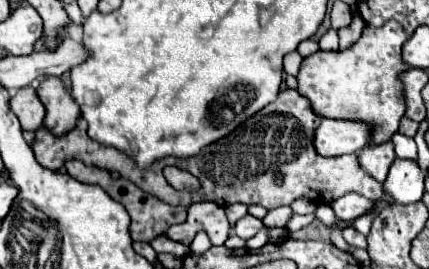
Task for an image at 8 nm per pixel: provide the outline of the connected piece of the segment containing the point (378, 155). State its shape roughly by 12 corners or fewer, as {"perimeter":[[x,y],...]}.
{"perimeter":[[394,143],[358,151],[358,161],[380,183],[396,159]]}

